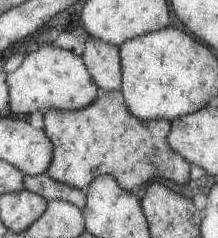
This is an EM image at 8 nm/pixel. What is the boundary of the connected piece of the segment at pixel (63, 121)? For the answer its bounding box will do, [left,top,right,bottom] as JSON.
[23,91,190,209]

